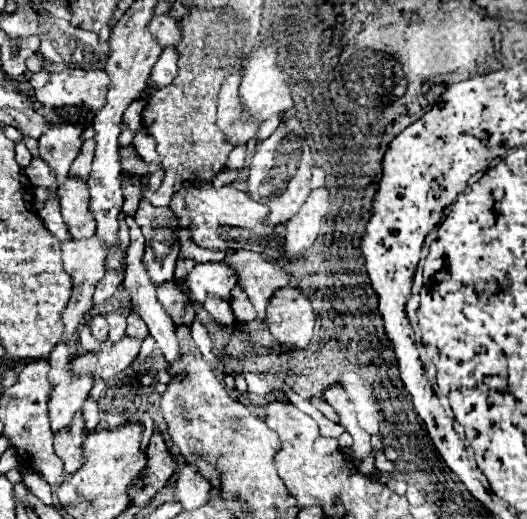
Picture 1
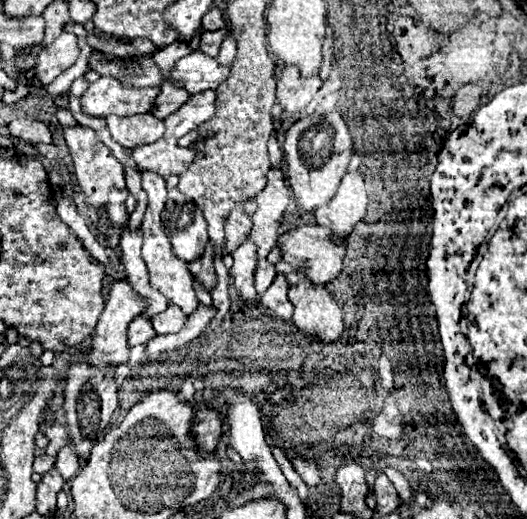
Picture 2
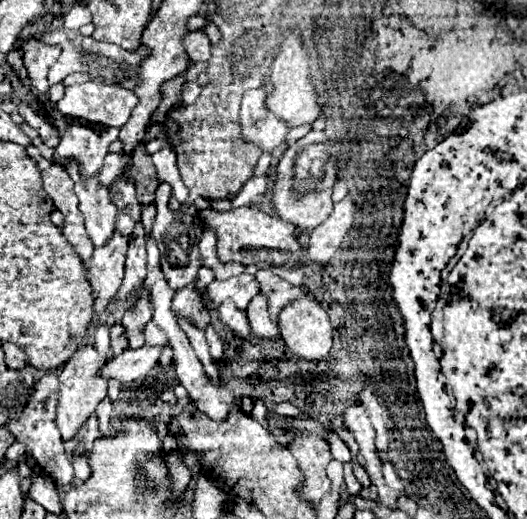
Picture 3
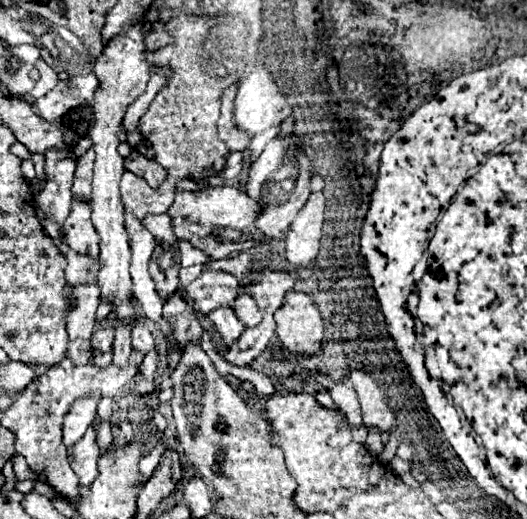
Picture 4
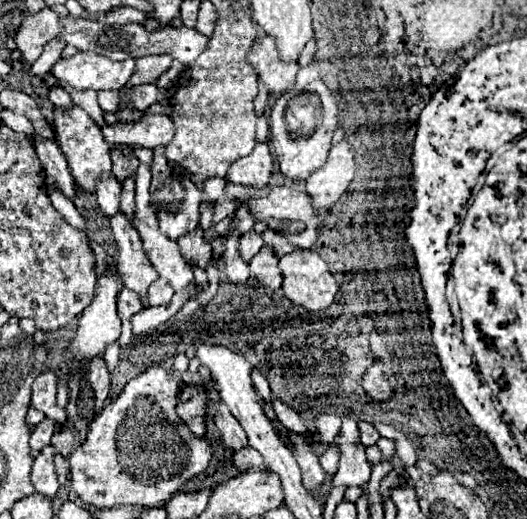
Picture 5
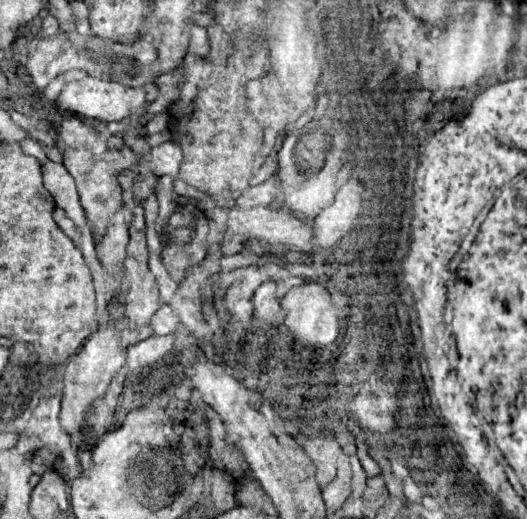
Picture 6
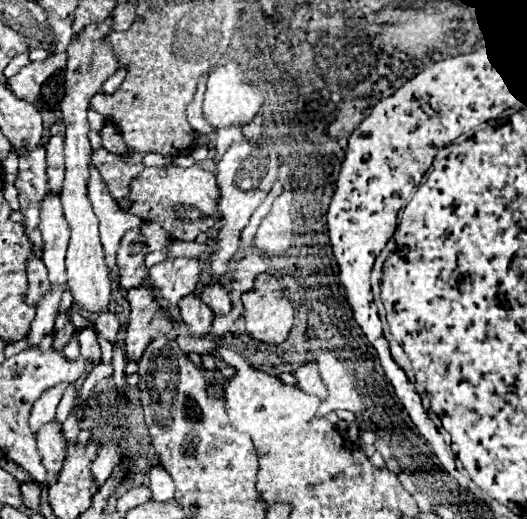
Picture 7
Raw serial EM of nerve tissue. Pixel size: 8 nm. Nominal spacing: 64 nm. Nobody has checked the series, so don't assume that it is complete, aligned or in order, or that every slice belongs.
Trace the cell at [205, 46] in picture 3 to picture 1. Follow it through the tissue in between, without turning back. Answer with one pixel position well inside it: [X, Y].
[168, 33]

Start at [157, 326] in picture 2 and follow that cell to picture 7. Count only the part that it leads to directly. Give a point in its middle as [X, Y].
[108, 324]

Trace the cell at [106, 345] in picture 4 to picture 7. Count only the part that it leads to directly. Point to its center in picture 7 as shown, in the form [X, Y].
[65, 329]

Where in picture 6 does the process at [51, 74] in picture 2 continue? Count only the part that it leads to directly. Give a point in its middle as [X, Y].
[41, 52]

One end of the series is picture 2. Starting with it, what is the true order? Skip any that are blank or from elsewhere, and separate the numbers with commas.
2, 5, 6, 3, 1, 4, 7

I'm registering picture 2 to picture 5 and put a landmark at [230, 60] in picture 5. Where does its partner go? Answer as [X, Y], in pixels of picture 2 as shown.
[243, 92]

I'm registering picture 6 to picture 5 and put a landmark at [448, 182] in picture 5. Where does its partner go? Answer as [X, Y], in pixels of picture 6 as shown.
[457, 218]

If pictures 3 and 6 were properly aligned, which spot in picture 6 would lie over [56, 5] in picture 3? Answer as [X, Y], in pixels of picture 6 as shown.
[52, 1]

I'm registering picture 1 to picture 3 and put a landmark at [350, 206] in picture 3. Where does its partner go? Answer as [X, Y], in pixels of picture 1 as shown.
[333, 188]

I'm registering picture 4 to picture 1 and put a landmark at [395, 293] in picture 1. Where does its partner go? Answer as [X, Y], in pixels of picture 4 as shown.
[404, 290]

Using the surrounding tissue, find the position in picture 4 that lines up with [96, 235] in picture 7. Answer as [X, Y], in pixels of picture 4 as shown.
[124, 253]

